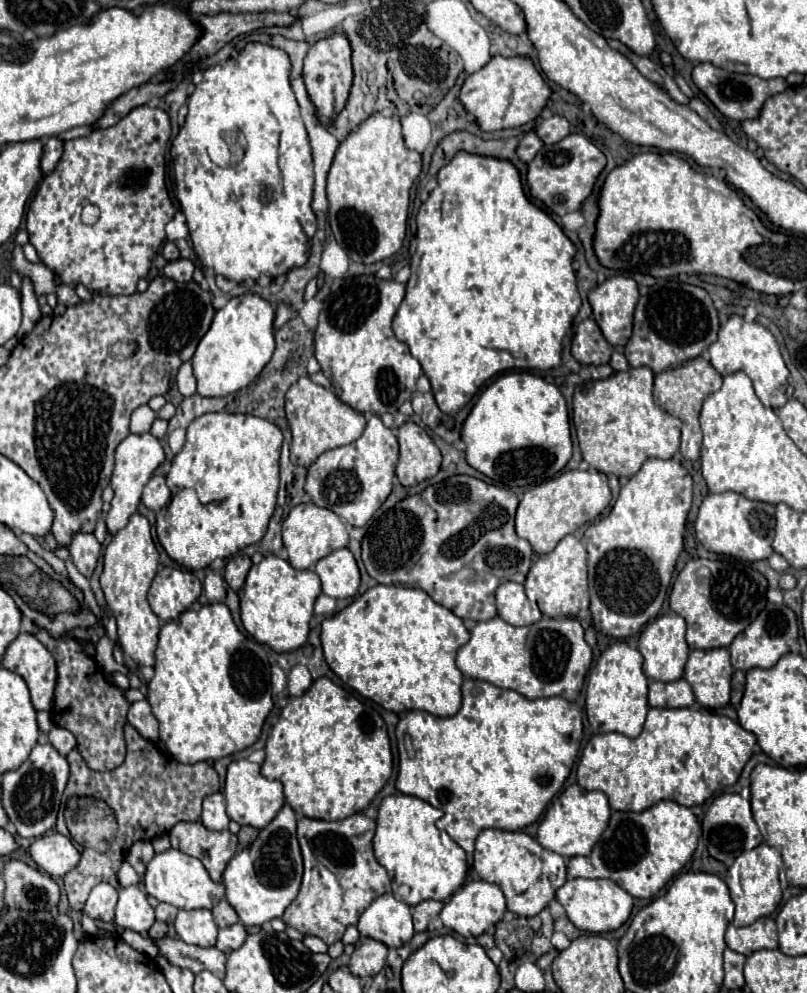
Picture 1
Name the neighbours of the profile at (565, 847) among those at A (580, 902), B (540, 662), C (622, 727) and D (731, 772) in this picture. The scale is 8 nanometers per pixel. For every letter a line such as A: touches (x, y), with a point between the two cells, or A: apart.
A: apart
B: apart
C: apart
D: touches (595, 790)

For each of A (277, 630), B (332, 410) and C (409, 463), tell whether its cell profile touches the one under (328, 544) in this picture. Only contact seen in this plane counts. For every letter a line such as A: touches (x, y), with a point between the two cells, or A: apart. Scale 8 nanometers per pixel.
A: touches (297, 568)
B: apart
C: apart

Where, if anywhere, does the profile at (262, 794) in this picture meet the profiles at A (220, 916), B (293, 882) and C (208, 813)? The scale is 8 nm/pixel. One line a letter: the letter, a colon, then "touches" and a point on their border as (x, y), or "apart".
A: apart
B: touches (273, 818)
C: touches (225, 805)

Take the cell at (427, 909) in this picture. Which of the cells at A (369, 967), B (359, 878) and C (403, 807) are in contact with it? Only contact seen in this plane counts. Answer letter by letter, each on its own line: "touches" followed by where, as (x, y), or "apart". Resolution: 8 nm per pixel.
A: apart
B: apart
C: touches (427, 899)

